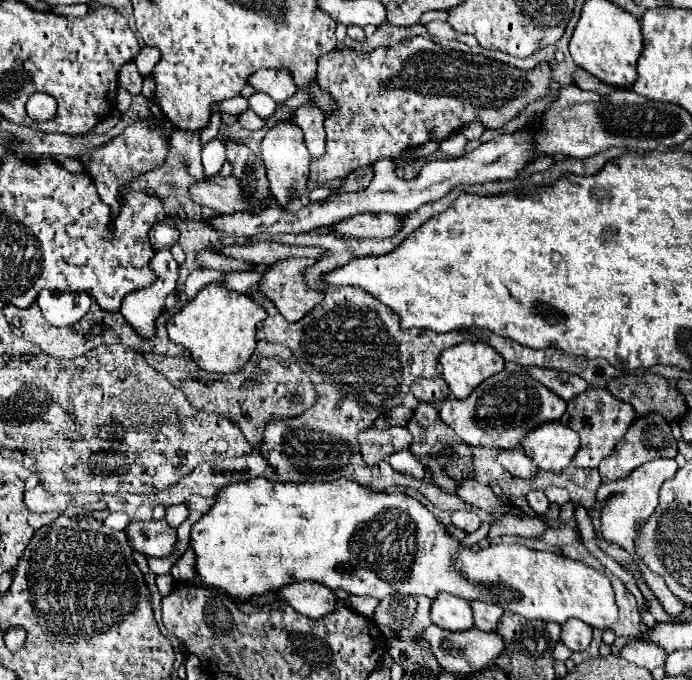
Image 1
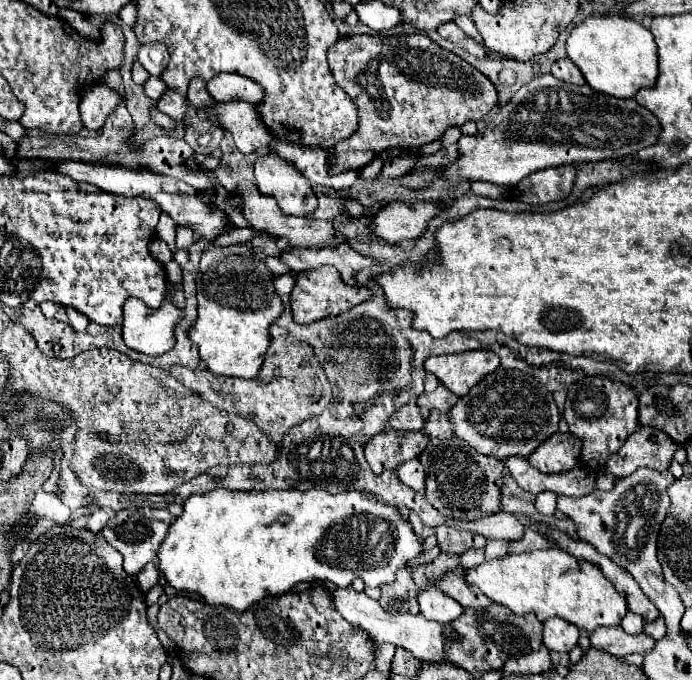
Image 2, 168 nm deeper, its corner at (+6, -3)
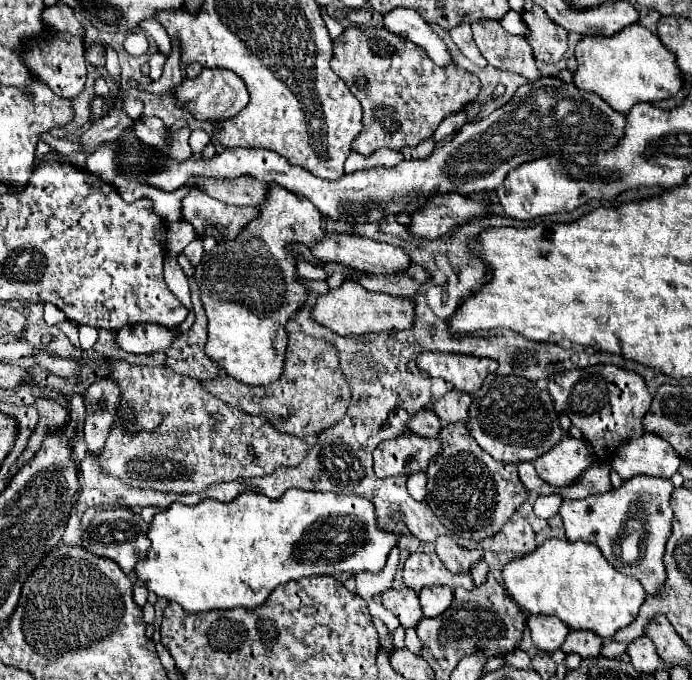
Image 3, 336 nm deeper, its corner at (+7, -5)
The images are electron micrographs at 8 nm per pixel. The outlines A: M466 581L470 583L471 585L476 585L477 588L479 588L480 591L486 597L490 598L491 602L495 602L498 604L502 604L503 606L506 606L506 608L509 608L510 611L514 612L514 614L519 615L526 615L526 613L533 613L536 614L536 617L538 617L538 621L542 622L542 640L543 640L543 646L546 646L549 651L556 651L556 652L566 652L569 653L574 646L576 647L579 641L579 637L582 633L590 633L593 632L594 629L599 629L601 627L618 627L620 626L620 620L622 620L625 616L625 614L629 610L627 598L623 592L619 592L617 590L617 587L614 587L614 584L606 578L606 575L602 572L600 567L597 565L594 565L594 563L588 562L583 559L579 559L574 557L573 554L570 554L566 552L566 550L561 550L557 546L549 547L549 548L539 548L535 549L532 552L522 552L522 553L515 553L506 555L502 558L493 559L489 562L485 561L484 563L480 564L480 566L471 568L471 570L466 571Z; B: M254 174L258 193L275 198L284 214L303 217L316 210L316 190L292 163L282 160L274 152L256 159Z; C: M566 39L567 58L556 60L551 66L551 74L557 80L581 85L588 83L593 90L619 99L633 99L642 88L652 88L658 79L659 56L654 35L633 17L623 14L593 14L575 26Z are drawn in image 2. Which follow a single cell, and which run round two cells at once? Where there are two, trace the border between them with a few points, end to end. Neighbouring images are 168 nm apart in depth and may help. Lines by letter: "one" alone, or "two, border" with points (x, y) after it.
A: two, border (543, 623), (549, 617), (562, 617), (573, 623), (582, 632)
B: one
C: two, border (567, 58), (579, 70), (585, 82)

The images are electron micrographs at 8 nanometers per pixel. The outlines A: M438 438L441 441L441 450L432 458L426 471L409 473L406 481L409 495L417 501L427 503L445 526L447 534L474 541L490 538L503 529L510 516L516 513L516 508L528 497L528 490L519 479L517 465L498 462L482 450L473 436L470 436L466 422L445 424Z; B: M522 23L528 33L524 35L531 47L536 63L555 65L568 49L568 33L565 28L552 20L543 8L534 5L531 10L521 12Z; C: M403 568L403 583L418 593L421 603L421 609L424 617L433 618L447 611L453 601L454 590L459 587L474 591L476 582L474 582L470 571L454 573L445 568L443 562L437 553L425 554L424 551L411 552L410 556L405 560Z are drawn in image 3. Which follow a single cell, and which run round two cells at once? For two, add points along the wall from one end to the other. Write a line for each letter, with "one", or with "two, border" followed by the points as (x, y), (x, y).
A: two, border (426, 471), (425, 486), (424, 500)
B: one
C: two, border (453, 591), (448, 586), (428, 585), (417, 592)

